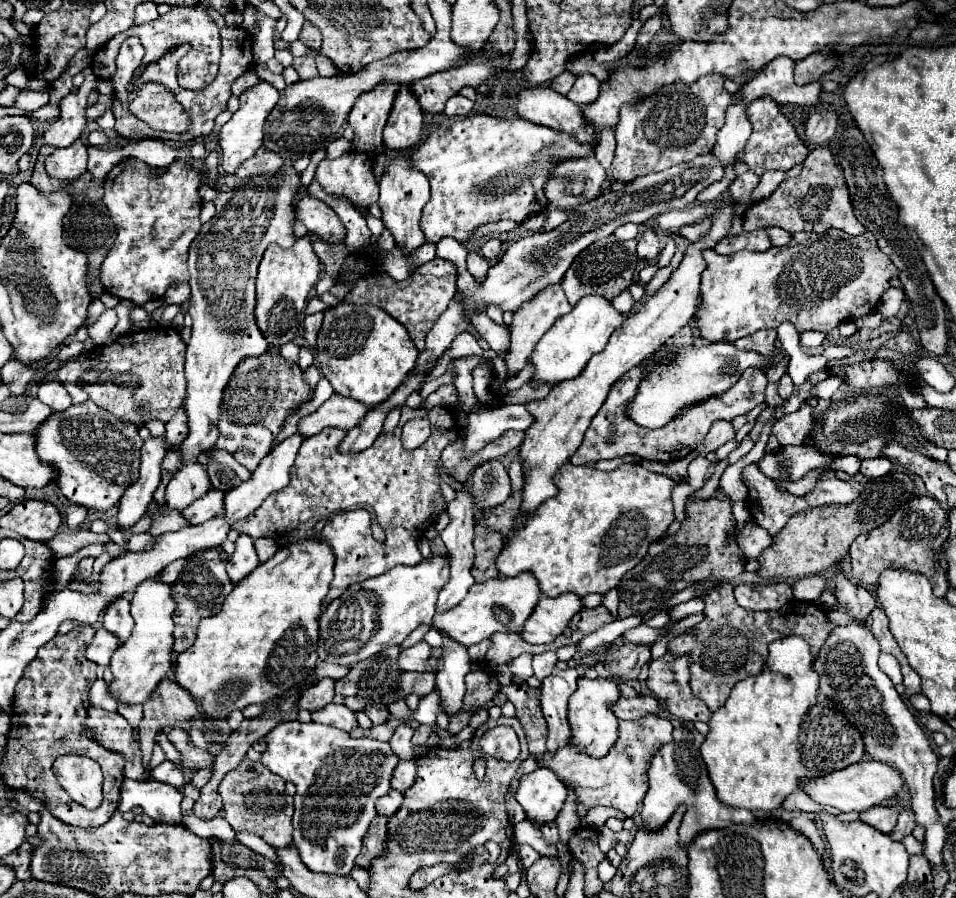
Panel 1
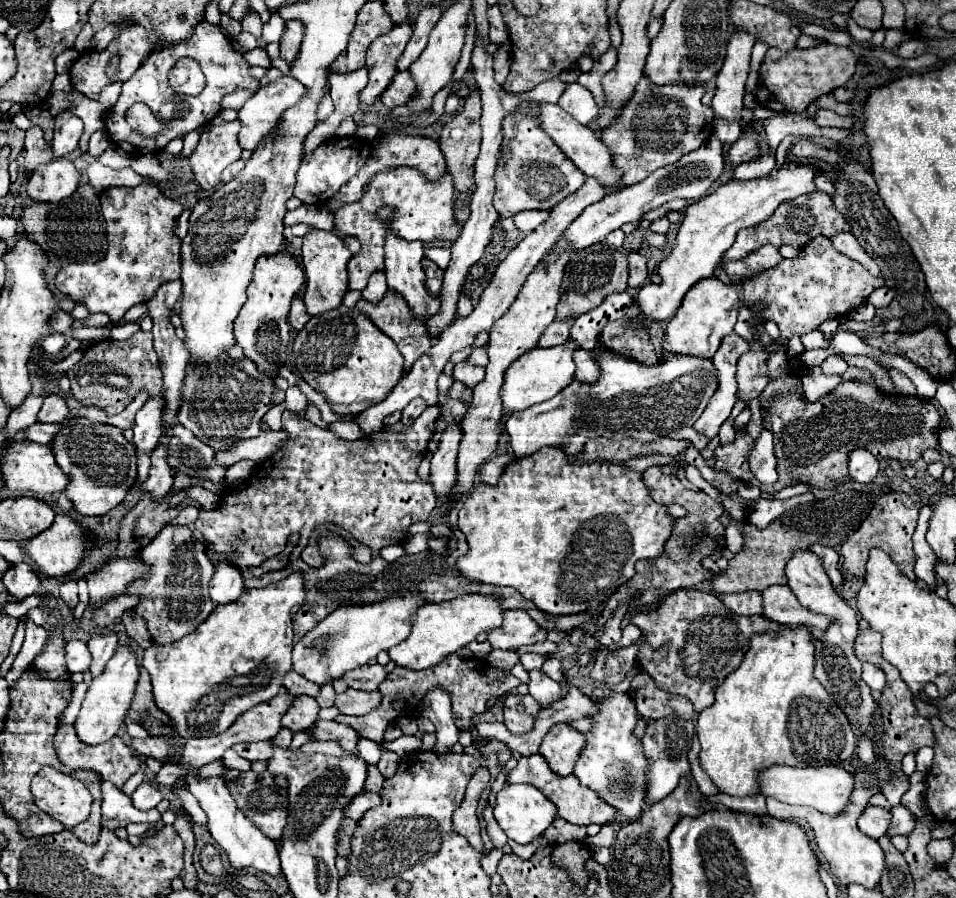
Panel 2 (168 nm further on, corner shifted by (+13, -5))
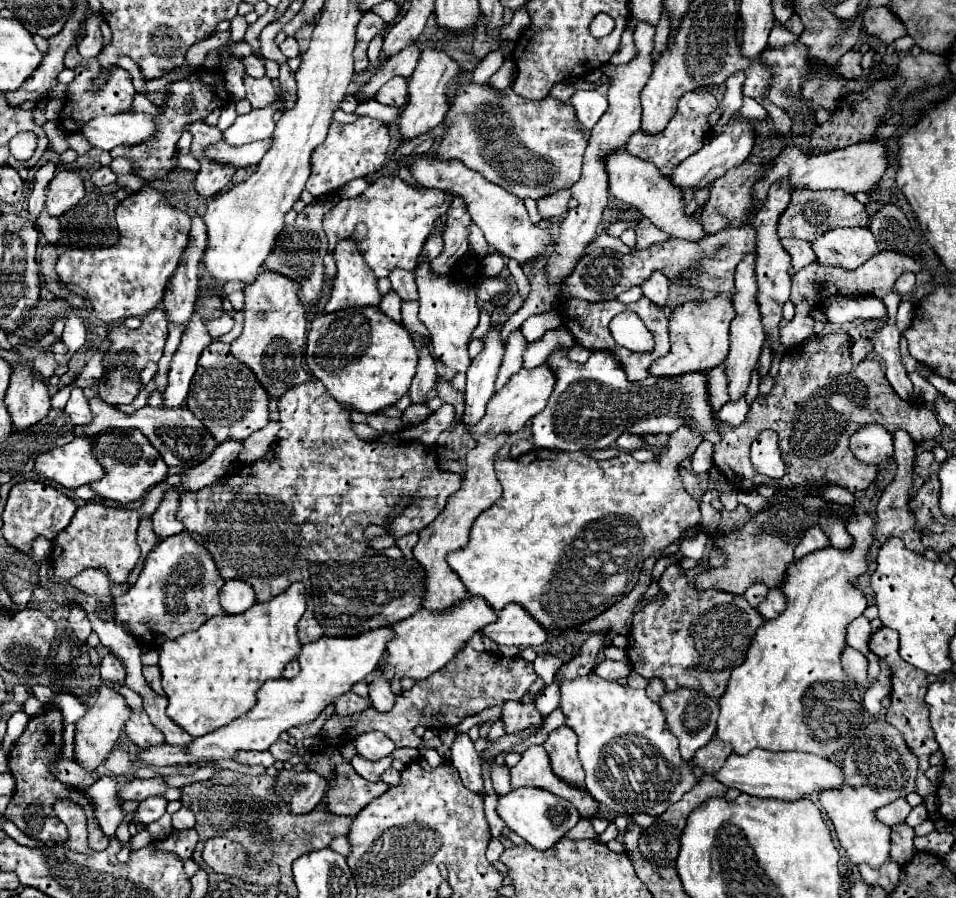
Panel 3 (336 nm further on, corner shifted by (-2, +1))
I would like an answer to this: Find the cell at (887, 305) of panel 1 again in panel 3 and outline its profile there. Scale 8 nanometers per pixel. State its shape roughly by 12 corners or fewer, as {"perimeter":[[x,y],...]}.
{"perimeter":[[903,273],[893,291],[911,295],[915,289],[915,273]]}

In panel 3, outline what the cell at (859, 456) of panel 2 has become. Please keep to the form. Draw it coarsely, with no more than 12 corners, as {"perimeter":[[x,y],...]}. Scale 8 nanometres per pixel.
{"perimeter":[[879,425],[851,437],[853,455],[869,465],[893,457],[893,437]]}

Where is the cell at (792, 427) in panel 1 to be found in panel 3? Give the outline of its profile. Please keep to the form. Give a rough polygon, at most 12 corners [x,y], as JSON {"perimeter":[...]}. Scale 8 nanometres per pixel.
{"perimeter":[[765,430],[751,445],[757,473],[771,479],[785,475],[779,437]]}

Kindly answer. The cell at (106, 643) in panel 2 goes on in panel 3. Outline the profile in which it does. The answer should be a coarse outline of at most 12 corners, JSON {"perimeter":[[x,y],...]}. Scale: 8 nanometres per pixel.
{"perimeter":[[113,653],[103,655],[103,681],[125,681],[123,663]]}

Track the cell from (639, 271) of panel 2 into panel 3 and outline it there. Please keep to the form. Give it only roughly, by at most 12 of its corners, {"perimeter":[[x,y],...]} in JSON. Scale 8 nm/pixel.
{"perimeter":[[655,271],[643,285],[643,295],[663,307],[669,279]]}

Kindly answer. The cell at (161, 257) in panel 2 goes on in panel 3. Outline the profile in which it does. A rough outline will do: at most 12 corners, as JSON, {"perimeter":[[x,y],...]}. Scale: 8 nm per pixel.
{"perimeter":[[153,187],[117,205],[117,245],[55,267],[103,323],[145,317],[191,217]]}

